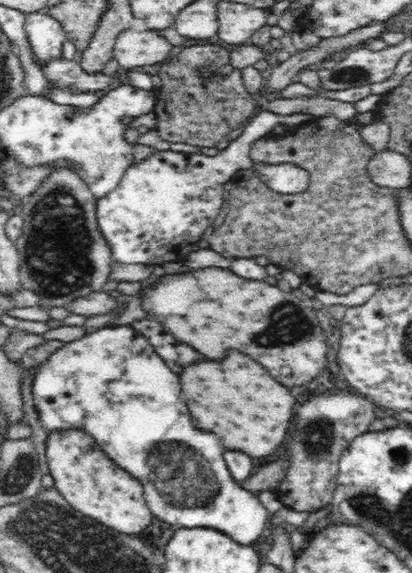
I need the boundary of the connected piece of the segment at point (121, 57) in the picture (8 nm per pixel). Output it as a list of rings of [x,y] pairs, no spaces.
[[[130,28],[121,31],[115,39],[113,59],[120,68],[133,68],[161,63],[170,53],[173,45],[158,30],[146,29],[138,32]]]

